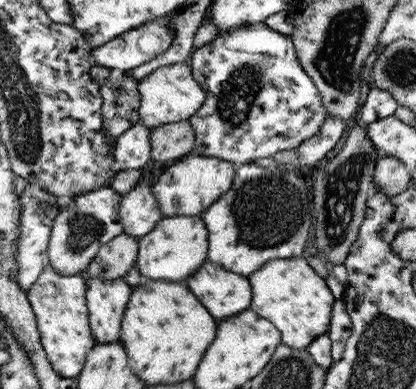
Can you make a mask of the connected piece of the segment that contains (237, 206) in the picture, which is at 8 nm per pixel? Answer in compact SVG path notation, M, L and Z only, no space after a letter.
M247 163L237 166L236 178L232 188L221 196L220 201L209 207L200 216L208 228L208 258L217 266L225 266L225 270L249 278L275 259L299 257L309 250L309 238L313 238L313 193L306 186L306 181L290 167L258 166Z

